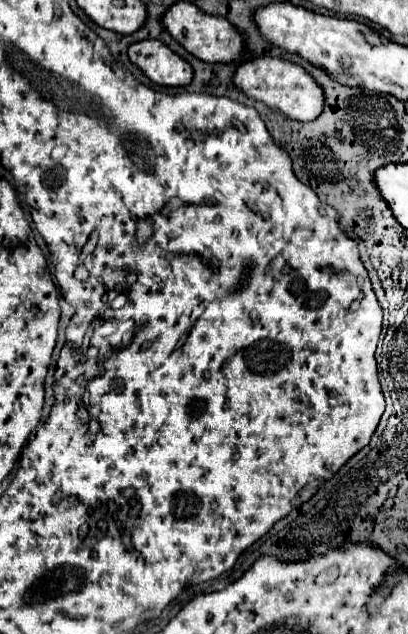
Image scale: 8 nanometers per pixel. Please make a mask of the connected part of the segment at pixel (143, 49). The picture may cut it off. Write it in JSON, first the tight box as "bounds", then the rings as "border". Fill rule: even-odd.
{"bounds":[129,41,193,87],"border":[[[137,41],[129,45],[131,63],[153,83],[167,87],[183,87],[191,83],[193,69],[161,41]]]}

